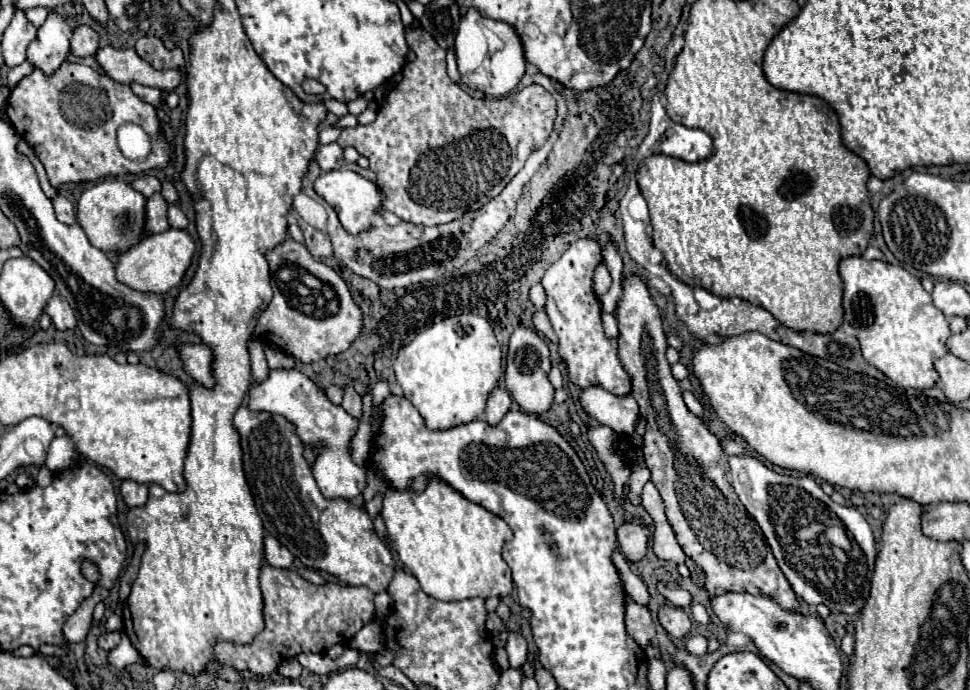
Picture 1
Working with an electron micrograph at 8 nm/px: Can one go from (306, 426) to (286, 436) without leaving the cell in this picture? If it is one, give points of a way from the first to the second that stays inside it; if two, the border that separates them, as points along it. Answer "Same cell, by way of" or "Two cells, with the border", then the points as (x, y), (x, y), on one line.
Two cells, with the border (244, 405), (249, 406), (251, 410), (272, 412), (285, 416), (287, 420), (290, 420), (295, 425), (297, 434), (304, 443)

